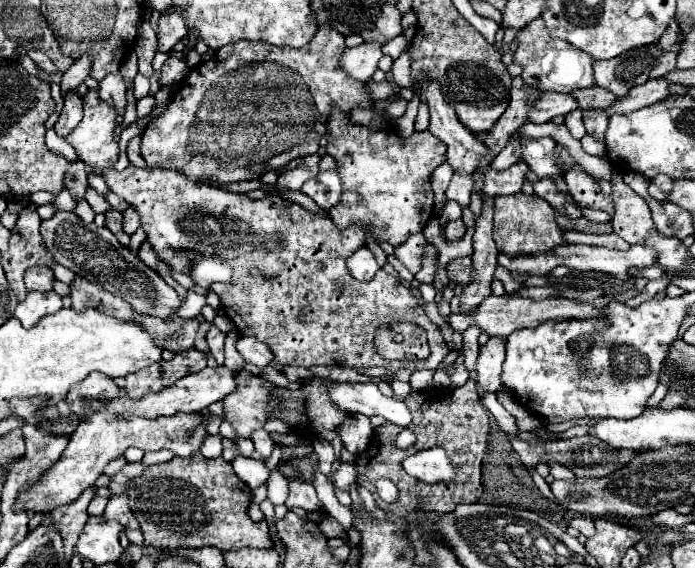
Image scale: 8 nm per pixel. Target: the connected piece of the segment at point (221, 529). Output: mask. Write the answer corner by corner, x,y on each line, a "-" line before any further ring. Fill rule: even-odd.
195,452
187,458
173,456
169,462
147,466
141,476
131,480
131,488
127,492
129,508
141,524
141,532
145,536
145,544
161,550
161,548
201,548
215,546
223,552
239,550
239,548
273,548
273,540
269,534
269,524
265,520
253,522
247,514
251,504
251,488
235,474
233,466
217,458
205,458
201,452

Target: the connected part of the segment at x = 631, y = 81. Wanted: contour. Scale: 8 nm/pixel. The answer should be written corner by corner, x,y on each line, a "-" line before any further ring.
643,46
639,50
629,50
611,60
597,60
593,64
595,86
613,92
617,98
629,94
631,88
649,80
649,72
655,68
661,48

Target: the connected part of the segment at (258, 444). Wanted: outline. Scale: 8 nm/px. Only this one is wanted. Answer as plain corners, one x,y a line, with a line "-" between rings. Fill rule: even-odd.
260,429
253,432
250,438
254,443
255,450
267,459
271,455
276,444
270,434
264,429

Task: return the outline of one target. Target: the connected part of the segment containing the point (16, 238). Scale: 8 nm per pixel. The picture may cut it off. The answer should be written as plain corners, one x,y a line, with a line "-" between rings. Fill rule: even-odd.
21,210
17,218
17,226
11,230
9,250
3,254
1,264
11,288
17,294
17,300
27,296
23,274
31,266
48,266
55,264
53,256
45,250
39,236
39,214
31,210
-
37,224
37,226
29,226

